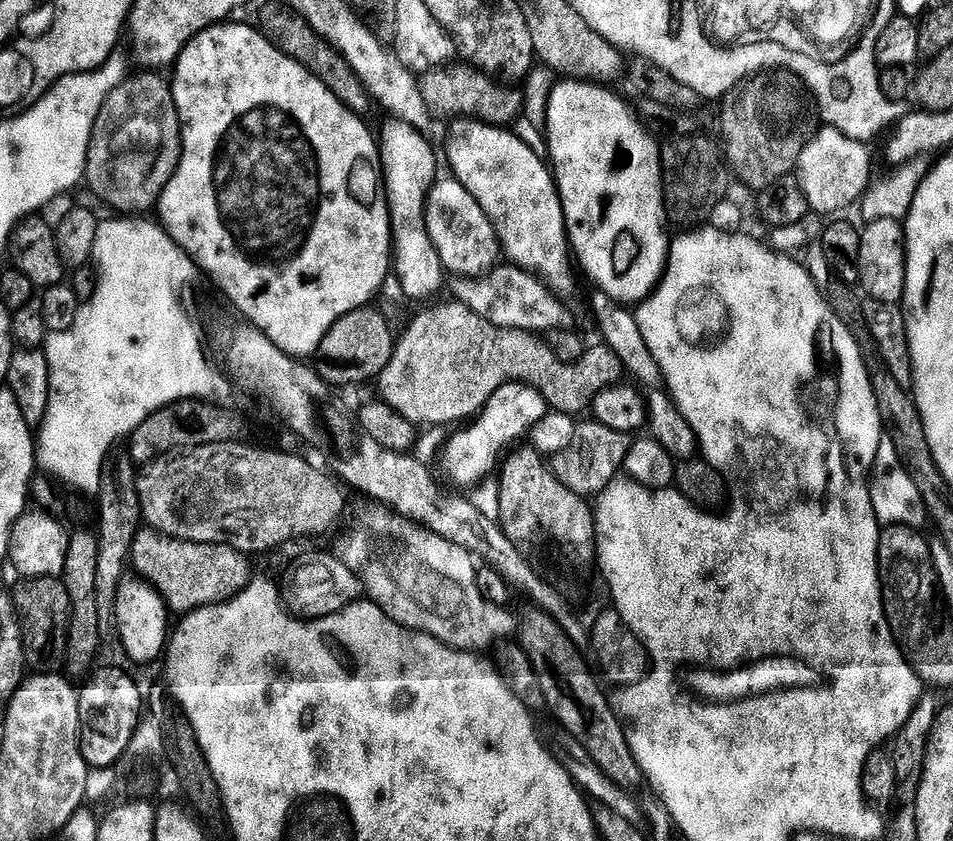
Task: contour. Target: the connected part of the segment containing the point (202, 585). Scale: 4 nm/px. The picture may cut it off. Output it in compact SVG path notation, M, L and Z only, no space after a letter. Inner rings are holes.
M151 526L141 527L132 544L131 563L136 563L140 571L139 579L147 582L155 588L173 613L187 614L195 612L198 608L207 608L210 604L219 604L232 597L240 595L249 584L253 583L252 564L247 555L225 544L203 544L202 542L190 542L180 540L177 536L167 536L164 532L158 532Z

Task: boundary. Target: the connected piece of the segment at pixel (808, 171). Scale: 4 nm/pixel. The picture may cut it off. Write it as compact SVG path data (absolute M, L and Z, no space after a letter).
M832 126L821 127L804 145L796 176L800 178L800 190L815 213L830 216L861 201L872 182L872 156L868 149L867 143L852 139Z

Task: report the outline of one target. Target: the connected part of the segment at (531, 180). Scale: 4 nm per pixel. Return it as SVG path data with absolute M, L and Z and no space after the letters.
M457 117L452 123L452 138L446 154L448 162L456 162L451 167L453 177L474 196L484 212L494 219L498 254L507 261L512 256L520 256L514 250L530 250L534 243L543 243L550 235L558 238L566 234L566 209L558 190L551 167L546 166L539 154L518 135L507 128L480 121L475 117Z

